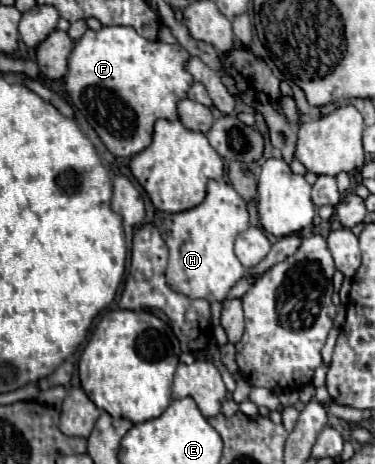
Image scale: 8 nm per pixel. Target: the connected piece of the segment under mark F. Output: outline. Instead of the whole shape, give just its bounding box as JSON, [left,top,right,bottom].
[64,26,194,156]

